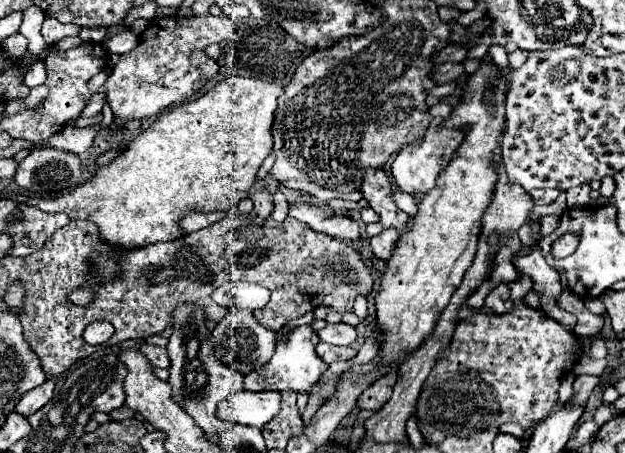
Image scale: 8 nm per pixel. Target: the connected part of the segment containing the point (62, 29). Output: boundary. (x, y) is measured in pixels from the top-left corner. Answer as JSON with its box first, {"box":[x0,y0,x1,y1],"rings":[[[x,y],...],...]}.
{"box":[41,16,81,46],"rings":[[[47,16],[45,22],[43,22],[43,28],[41,28],[41,34],[43,34],[45,42],[53,46],[53,44],[57,44],[61,38],[77,36],[79,30],[81,30],[81,28],[75,26],[75,24],[63,24],[63,22]]]}

